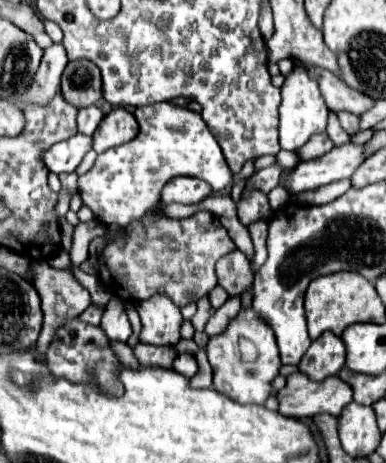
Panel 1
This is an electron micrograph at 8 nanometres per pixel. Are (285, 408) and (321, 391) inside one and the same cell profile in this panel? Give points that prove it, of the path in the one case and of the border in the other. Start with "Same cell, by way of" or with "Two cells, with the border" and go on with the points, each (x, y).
Same cell, by way of (296, 409)

